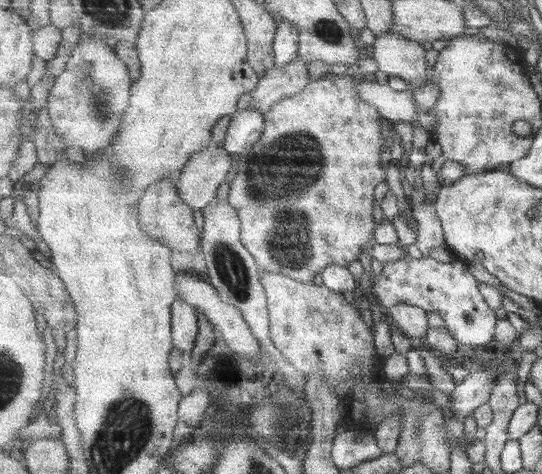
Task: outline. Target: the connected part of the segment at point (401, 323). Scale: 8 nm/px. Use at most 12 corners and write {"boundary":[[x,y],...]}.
{"boundary":[[400,303],[390,308],[395,327],[413,343],[429,332],[425,309]]}

